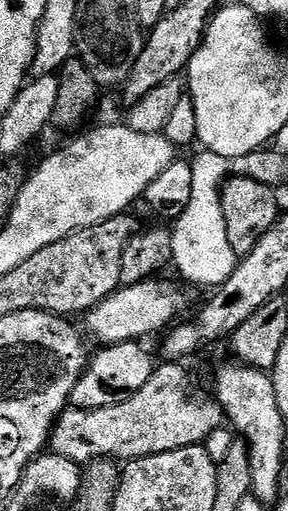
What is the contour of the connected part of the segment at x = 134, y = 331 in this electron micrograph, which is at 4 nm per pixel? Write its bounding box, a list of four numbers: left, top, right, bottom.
[84,278,186,346]

